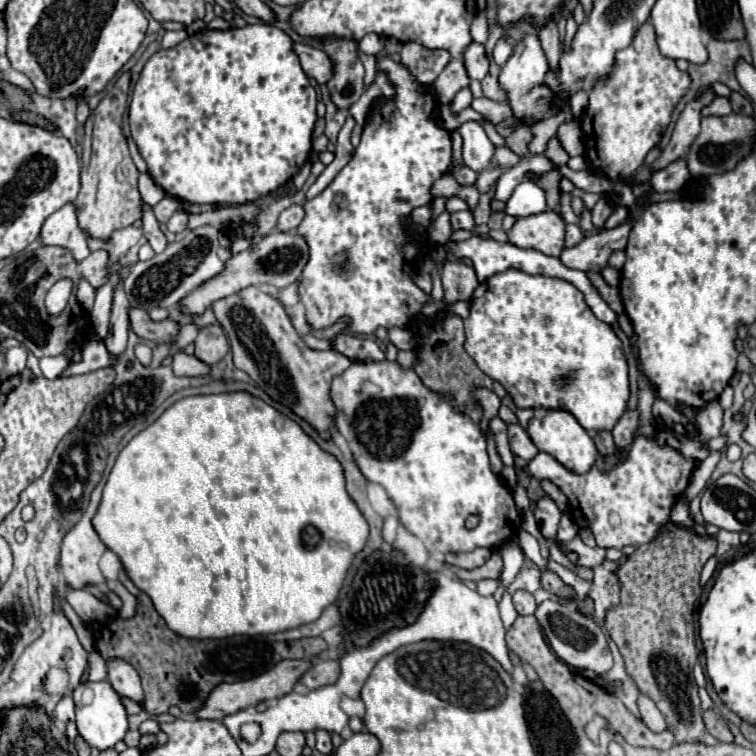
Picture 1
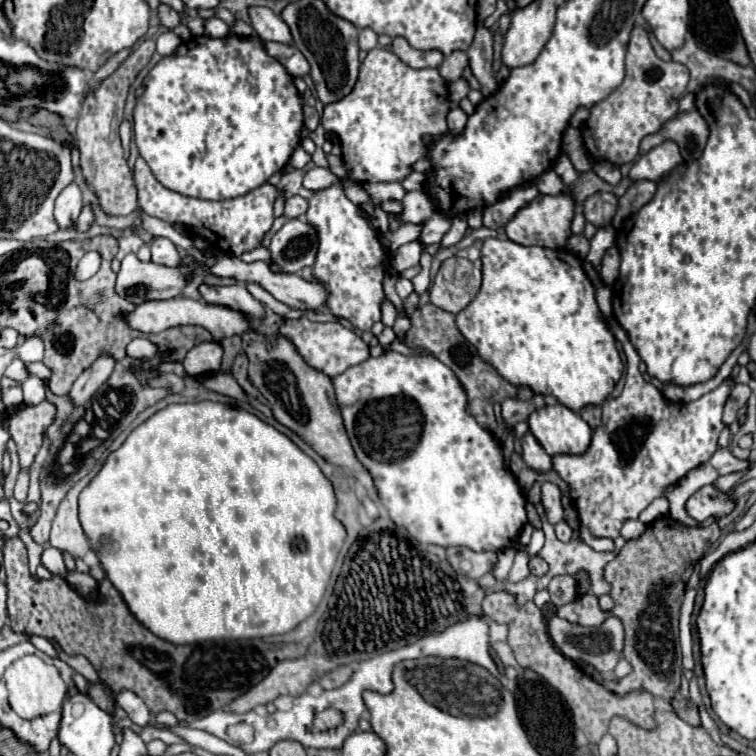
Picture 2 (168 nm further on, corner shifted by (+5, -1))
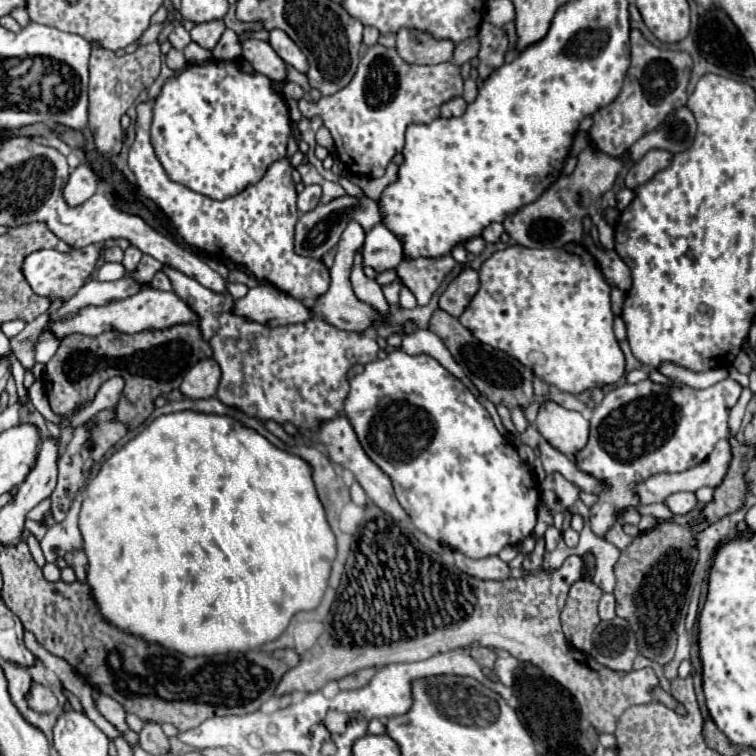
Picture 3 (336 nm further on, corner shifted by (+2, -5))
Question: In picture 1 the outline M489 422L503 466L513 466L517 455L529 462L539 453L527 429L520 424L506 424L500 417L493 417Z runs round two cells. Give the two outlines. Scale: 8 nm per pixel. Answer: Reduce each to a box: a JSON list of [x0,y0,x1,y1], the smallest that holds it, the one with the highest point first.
[[489,417,515,466],[507,424,539,462]]

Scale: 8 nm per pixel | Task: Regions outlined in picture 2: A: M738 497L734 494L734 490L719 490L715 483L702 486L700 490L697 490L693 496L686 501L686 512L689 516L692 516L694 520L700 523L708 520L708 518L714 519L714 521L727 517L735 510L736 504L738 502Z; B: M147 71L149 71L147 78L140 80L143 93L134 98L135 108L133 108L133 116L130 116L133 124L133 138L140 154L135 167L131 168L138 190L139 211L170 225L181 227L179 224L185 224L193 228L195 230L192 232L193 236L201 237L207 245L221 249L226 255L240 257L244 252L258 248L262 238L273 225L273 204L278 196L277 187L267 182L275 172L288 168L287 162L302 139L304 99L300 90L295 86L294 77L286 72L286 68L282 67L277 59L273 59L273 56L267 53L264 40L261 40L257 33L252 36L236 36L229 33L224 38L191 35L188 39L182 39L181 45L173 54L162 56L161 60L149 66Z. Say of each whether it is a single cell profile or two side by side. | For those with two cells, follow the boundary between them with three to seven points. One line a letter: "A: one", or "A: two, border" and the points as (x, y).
A: one
B: two, border (139, 155), (158, 181), (182, 195), (210, 200), (229, 199), (266, 183)

